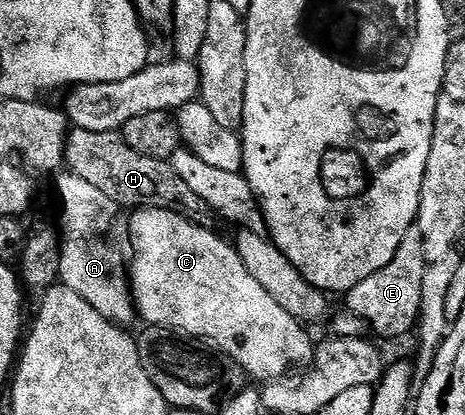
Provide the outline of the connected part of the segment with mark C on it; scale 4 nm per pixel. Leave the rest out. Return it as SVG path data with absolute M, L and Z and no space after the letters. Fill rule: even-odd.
M144 206L135 209L131 214L134 215L130 218L130 246L134 249L134 259L132 257L129 259L128 269L131 289L134 291L134 309L137 317L141 321L143 318L143 323L146 326L163 326L166 330L181 332L192 338L204 338L207 342L213 342L219 350L232 356L232 360L236 360L236 364L240 364L251 379L259 378L259 383L262 384L289 375L291 373L290 366L303 365L302 367L305 367L313 359L316 346L313 341L310 343L310 338L306 335L307 327L298 319L288 316L288 312L284 312L284 308L280 308L280 304L276 304L276 300L272 300L272 296L268 296L266 289L260 285L260 280L256 280L256 276L252 276L252 272L248 272L248 268L242 257L238 255L237 249L231 243L229 246L220 235L213 234L215 231L211 227L197 226L189 218L177 214L175 210L165 210L159 206Z

